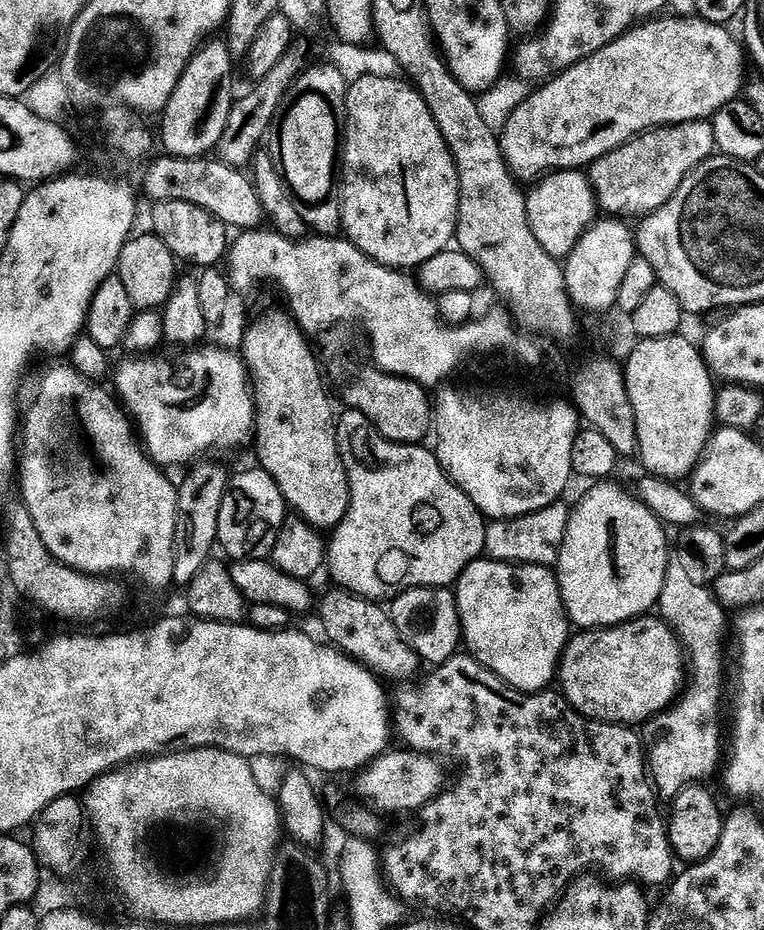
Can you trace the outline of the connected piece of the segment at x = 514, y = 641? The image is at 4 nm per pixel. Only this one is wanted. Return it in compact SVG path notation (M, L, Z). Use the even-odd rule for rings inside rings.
M475 560L454 585L460 626L467 651L520 692L543 692L557 679L560 661L570 639L570 621L564 609L560 582L551 567L542 564L506 564L502 560Z

